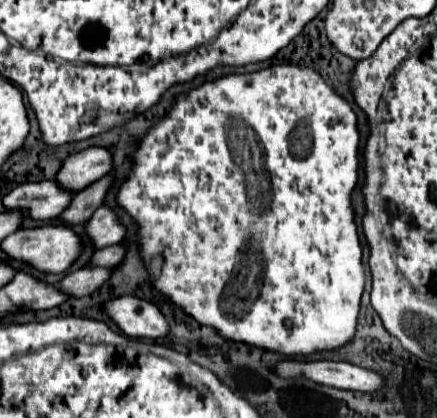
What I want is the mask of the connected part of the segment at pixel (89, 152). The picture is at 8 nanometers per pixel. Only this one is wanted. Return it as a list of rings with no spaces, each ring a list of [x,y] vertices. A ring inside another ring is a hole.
[[[90,147],[66,157],[54,181],[58,183],[58,187],[66,187],[66,191],[76,193],[104,177],[110,169],[112,169],[110,153],[102,147]]]

